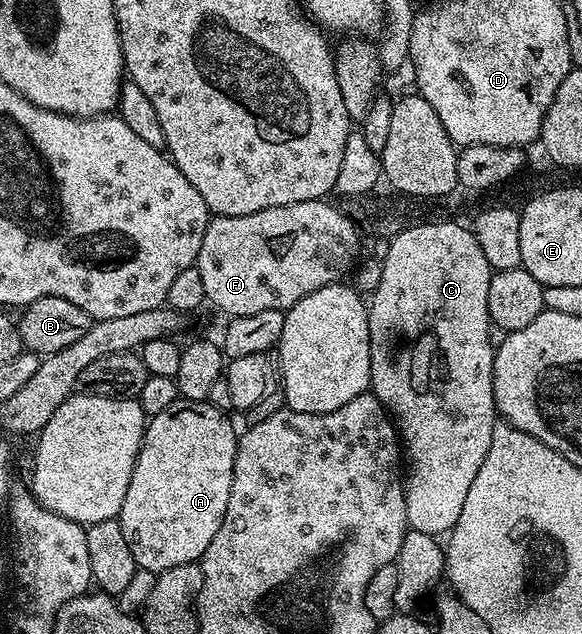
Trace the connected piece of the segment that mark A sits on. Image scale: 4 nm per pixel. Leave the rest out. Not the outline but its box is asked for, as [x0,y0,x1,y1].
[117,397,239,573]

